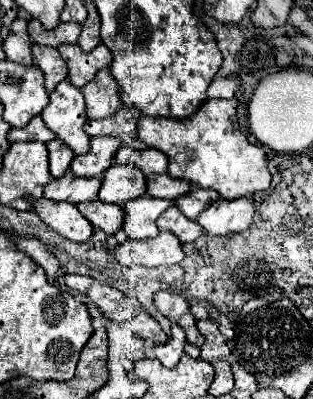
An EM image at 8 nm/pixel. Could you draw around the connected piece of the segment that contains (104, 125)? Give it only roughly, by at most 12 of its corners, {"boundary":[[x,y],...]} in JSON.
{"boundary":[[122,105],[114,115],[88,119],[90,137],[112,135],[124,145],[138,143],[140,111]]}

